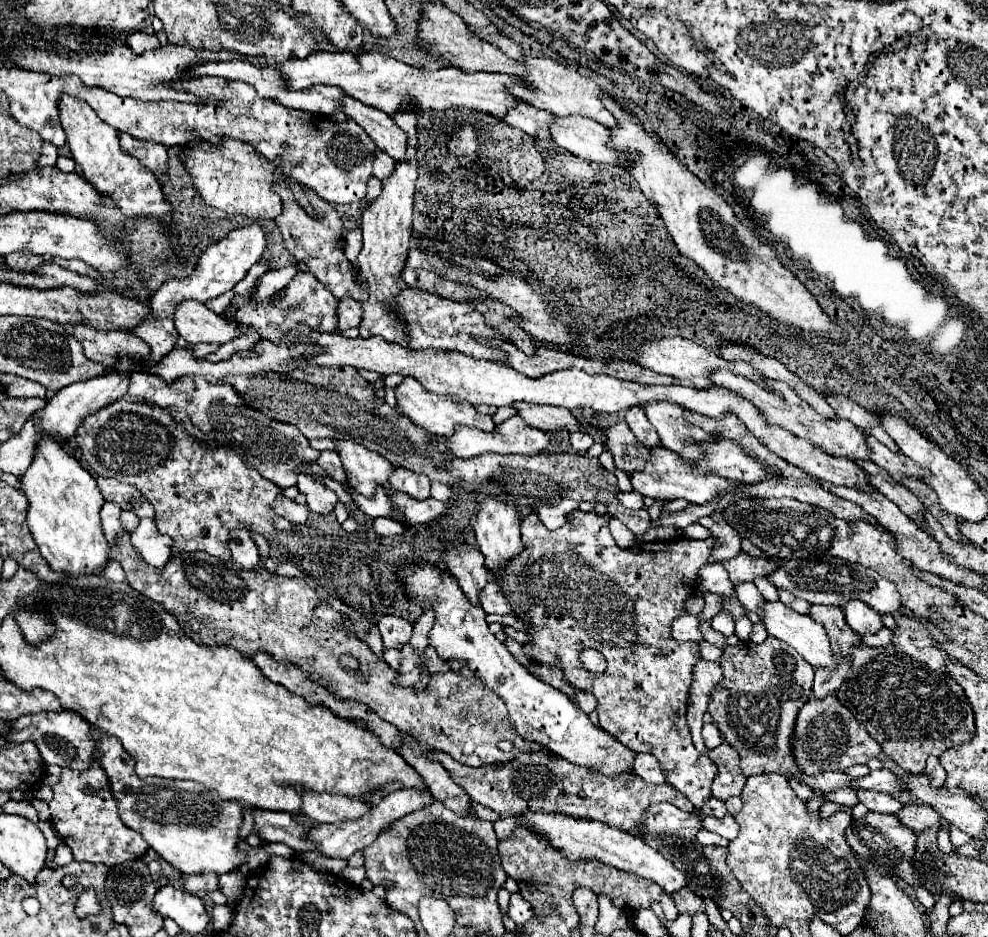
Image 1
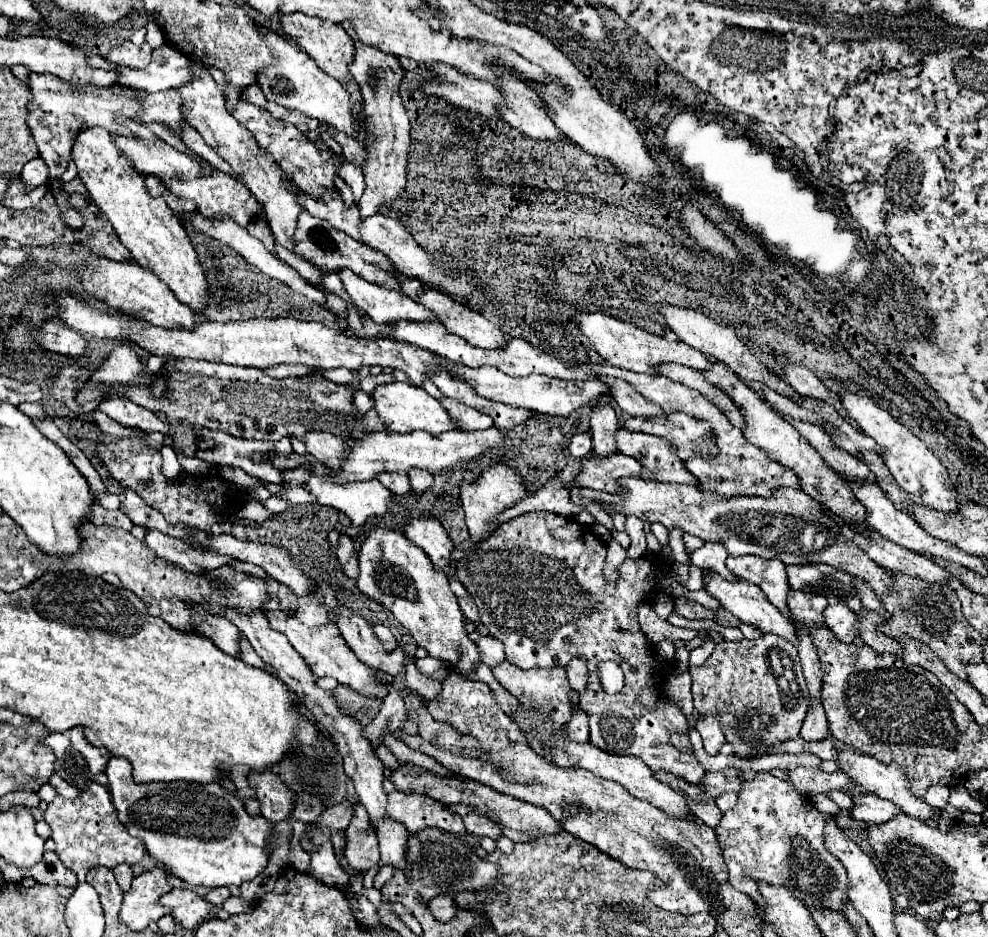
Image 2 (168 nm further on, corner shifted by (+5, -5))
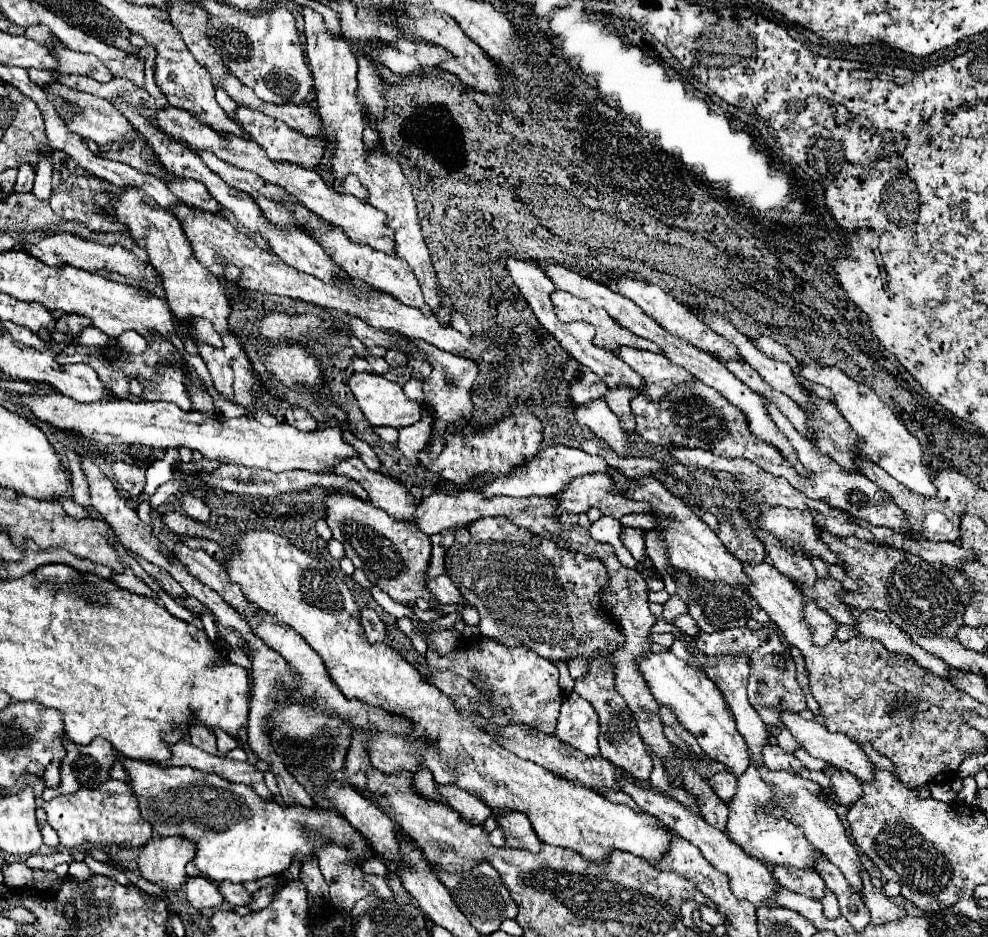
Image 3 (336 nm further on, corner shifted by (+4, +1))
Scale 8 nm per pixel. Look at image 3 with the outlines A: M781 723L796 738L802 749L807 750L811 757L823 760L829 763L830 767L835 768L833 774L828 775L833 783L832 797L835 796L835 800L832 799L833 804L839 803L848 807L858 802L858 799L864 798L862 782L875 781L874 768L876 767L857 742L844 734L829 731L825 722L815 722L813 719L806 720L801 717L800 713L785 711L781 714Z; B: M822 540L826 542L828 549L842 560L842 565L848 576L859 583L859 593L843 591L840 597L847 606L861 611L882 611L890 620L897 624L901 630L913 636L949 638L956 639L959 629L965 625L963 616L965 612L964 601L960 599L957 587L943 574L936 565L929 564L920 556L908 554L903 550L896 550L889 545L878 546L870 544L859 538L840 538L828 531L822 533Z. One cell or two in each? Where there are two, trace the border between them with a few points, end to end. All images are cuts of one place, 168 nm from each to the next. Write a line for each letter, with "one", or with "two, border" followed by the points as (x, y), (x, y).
A: two, border (835, 769), (845, 769), (862, 781)
B: one

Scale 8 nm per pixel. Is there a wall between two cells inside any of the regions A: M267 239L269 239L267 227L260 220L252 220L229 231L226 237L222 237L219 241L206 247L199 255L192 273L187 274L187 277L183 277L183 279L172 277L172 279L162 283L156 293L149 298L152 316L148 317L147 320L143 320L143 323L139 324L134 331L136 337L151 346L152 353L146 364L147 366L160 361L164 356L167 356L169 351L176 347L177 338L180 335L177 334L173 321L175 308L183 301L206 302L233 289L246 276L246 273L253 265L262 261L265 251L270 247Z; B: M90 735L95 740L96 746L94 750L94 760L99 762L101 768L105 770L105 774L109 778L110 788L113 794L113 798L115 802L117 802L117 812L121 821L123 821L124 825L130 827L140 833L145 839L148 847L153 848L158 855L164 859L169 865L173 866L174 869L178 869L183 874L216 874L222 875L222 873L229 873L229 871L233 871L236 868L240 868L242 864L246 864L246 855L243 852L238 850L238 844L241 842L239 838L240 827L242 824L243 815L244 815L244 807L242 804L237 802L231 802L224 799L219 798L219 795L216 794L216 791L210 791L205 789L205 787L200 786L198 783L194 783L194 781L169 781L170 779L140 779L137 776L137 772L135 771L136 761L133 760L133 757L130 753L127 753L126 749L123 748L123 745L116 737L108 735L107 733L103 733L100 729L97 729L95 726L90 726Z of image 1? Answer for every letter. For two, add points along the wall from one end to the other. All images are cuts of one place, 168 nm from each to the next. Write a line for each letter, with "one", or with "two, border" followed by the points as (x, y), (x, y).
A: one
B: one

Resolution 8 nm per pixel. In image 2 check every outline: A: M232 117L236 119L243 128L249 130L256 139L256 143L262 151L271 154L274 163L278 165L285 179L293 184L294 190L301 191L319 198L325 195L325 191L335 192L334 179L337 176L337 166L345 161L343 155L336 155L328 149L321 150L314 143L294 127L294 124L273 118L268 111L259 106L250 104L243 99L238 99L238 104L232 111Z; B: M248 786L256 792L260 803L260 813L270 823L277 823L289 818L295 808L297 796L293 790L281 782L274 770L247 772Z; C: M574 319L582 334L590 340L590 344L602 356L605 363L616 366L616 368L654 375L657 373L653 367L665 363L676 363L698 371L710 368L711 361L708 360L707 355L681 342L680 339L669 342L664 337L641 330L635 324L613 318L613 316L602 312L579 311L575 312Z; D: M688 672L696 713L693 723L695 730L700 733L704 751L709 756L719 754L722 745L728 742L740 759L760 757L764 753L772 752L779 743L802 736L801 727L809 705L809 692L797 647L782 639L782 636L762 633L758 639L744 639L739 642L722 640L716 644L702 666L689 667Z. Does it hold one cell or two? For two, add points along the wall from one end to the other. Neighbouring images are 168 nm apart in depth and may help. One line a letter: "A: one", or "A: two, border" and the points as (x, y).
A: one
B: one
C: one
D: two, border (696, 715), (712, 714), (715, 712), (718, 715), (727, 741)

